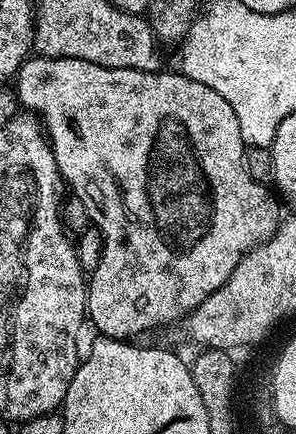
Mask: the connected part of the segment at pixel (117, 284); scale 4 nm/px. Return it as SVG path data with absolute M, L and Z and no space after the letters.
M30 57L18 68L16 76L19 104L27 112L37 113L44 120L44 134L54 154L58 171L62 174L63 184L68 188L69 194L71 191L82 202L82 207L90 218L89 222L97 227L102 235L103 256L100 257L95 271L88 275L86 314L89 322L94 322L97 334L108 339L130 341L138 337L134 335L142 335L153 327L174 323L178 318L179 322L194 311L200 301L204 301L216 289L223 287L236 265L240 265L242 258L254 247L259 247L264 240L273 237L280 222L280 203L274 195L275 200L270 196L271 188L256 182L246 172L240 121L236 121L236 113L232 113L232 105L228 105L228 101L224 101L220 93L208 89L208 85L200 85L200 81L192 81L187 75L174 71L116 69L79 59Z

